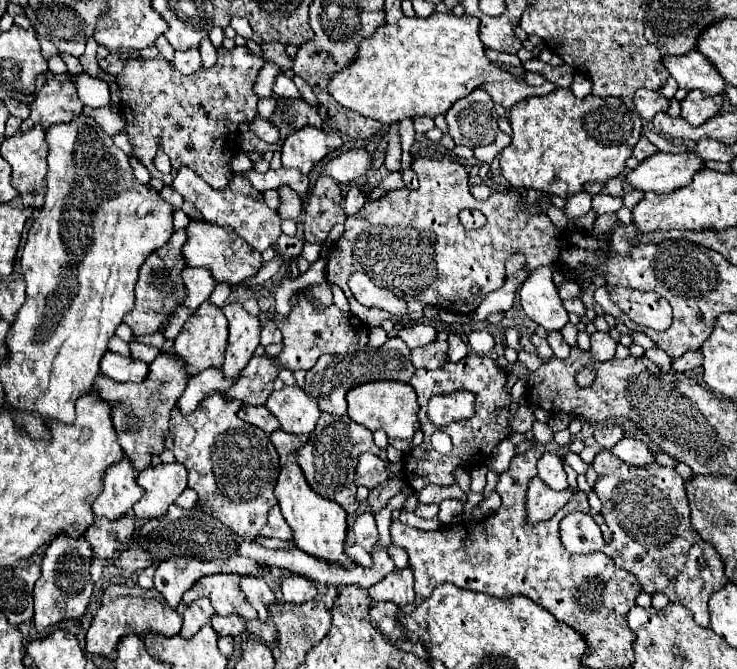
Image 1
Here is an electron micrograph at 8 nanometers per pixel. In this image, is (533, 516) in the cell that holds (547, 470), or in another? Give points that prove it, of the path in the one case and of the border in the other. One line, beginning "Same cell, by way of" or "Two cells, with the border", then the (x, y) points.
Two cells, with the border (538, 476), (538, 478), (544, 480), (547, 483), (547, 485), (550, 488), (553, 488), (554, 490), (565, 490), (565, 488), (569, 487)

